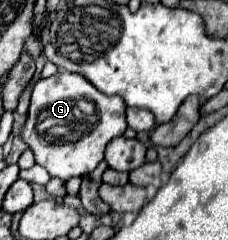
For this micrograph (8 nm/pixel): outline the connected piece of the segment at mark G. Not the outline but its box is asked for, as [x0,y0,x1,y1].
[21,72,125,182]

